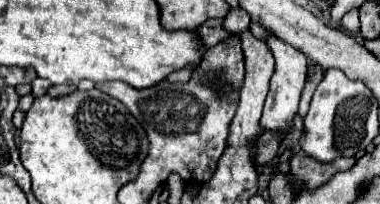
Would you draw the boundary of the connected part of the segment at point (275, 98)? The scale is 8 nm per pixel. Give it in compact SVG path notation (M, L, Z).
M269 37L267 39L267 47L271 49L273 57L275 57L275 73L271 77L271 89L265 101L265 109L263 109L263 117L261 117L261 127L265 131L289 131L291 129L291 121L297 113L297 105L299 105L299 95L303 91L305 85L305 75L307 75L307 57L293 49L291 45L279 41L277 37Z

